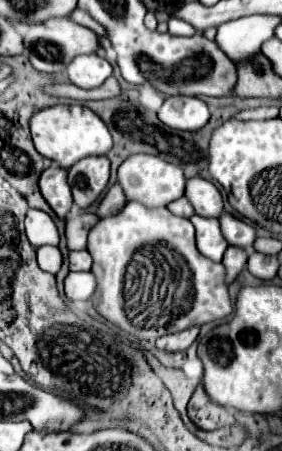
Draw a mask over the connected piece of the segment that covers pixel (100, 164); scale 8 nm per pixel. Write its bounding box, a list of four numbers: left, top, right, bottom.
[67,155,109,209]

